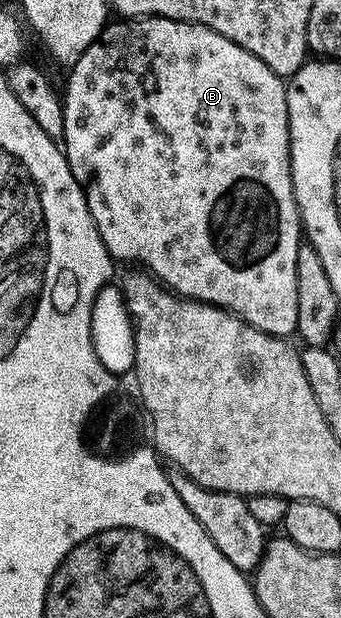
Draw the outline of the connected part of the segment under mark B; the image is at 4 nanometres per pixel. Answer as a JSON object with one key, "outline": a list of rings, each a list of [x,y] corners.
{"outline":[[[144,17],[141,19],[118,19],[118,22],[107,24],[101,35],[89,45],[80,55],[80,59],[75,65],[69,66],[70,78],[66,81],[64,88],[64,152],[66,162],[72,171],[72,175],[78,180],[86,194],[86,206],[92,215],[94,225],[98,229],[100,239],[104,247],[109,251],[111,258],[115,262],[135,261],[135,266],[149,271],[157,277],[171,293],[177,293],[179,297],[189,297],[191,301],[207,301],[210,305],[215,305],[221,309],[229,309],[240,319],[244,319],[252,327],[264,331],[273,337],[289,338],[296,330],[296,251],[300,244],[300,218],[298,215],[298,204],[294,198],[294,188],[292,187],[292,171],[290,170],[290,128],[288,127],[288,99],[286,98],[287,82],[268,67],[252,51],[240,47],[232,39],[212,31],[206,25],[195,25],[192,21],[173,21],[167,17]]]}

